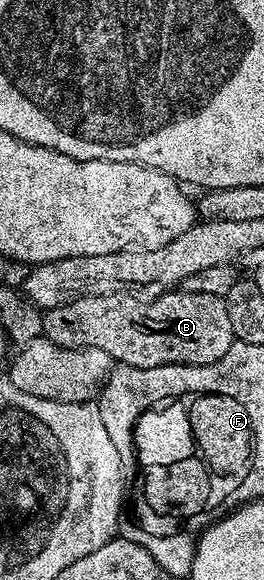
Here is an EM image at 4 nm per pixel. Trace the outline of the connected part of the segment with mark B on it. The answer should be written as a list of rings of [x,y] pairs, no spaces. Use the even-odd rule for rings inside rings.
[[[167,290],[156,300],[138,300],[131,292],[79,296],[43,312],[43,336],[62,348],[105,350],[112,361],[152,368],[166,364],[212,364],[236,339],[224,297]]]

